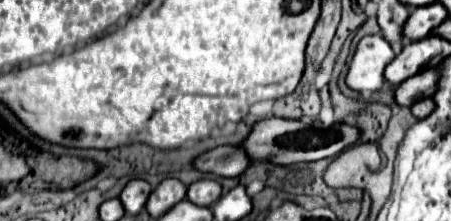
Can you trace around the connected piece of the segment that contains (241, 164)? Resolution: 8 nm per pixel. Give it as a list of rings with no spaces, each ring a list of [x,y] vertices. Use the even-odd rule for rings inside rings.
[[[217,146],[213,150],[197,156],[191,166],[199,172],[209,172],[217,176],[239,176],[249,166],[249,158],[241,146]]]

